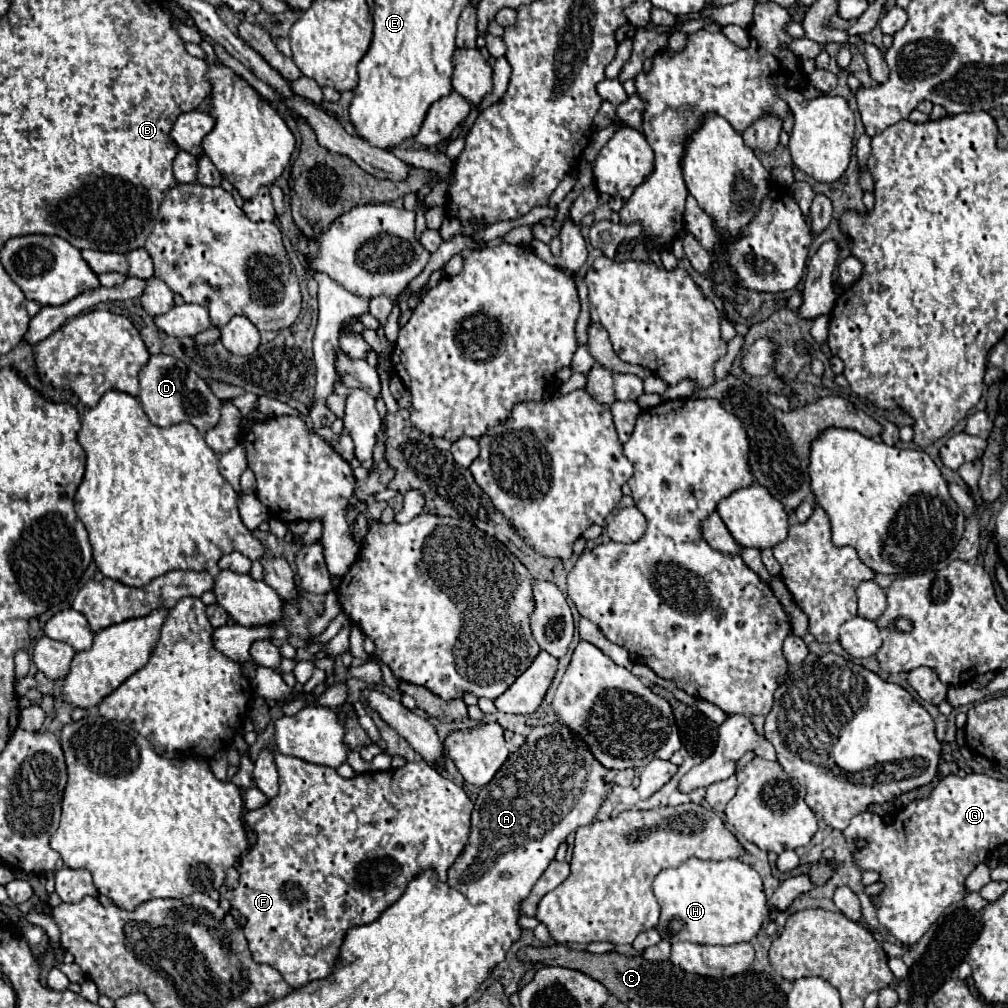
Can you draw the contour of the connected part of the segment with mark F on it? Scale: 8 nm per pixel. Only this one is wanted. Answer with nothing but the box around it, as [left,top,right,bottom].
[230,753,472,987]

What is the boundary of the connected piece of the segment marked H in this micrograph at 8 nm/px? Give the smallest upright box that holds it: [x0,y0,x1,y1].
[652,857,770,945]

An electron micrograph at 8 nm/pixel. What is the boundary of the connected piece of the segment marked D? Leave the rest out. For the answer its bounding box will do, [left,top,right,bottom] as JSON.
[140,355,222,435]

